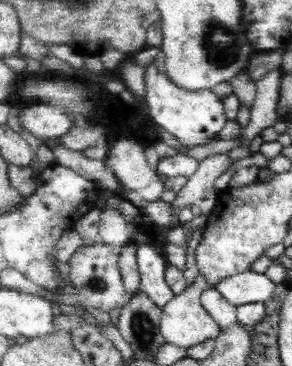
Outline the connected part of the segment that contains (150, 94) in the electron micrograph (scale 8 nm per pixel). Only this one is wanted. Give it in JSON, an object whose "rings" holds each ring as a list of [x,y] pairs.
{"rings":[[[153,62],[145,68],[144,90],[146,99],[142,101],[148,108],[152,122],[176,137],[181,146],[194,148],[220,140],[221,131],[225,129],[228,120],[225,104],[211,90],[183,92],[167,78],[166,72],[161,73]]]}

